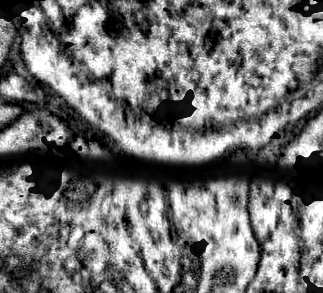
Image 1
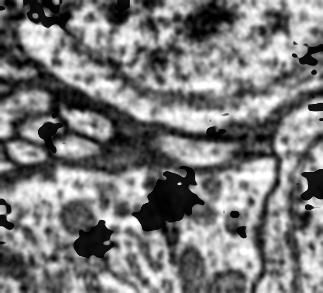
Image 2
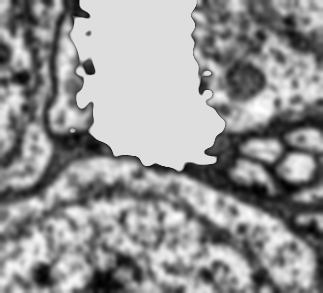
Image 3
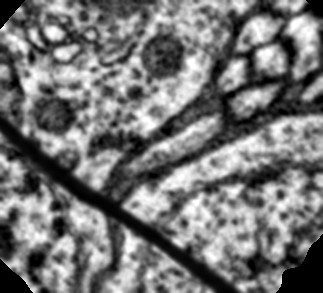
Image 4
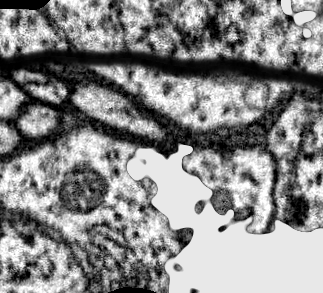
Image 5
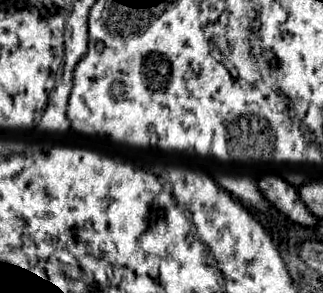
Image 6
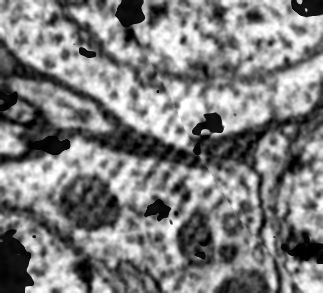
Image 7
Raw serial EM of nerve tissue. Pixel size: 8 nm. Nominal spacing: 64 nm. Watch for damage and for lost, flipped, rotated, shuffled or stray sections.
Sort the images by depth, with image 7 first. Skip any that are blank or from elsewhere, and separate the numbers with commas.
7, 6, 5, 4, 3, 2, 1

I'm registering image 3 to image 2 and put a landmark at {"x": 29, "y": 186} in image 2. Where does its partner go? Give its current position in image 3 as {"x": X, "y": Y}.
{"x": 293, "y": 105}

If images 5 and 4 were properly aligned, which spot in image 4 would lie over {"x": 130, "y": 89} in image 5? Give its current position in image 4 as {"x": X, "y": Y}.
{"x": 205, "y": 157}

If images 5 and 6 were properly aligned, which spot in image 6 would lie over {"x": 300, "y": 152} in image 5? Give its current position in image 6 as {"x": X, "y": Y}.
{"x": 34, "y": 118}

